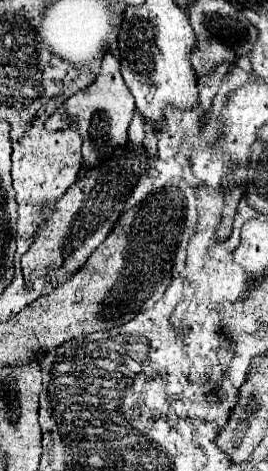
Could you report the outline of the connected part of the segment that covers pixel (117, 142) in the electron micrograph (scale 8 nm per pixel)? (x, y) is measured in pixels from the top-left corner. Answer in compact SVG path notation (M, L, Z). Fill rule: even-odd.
M105 53L103 65L99 75L95 77L95 83L87 89L81 91L73 97L69 97L45 123L47 131L61 131L71 127L71 123L77 127L81 139L83 139L83 169L93 169L101 161L107 161L111 153L117 149L123 149L127 145L127 129L133 117L135 101L121 77L119 71L119 61L111 55ZM71 121L71 123L67 123Z

